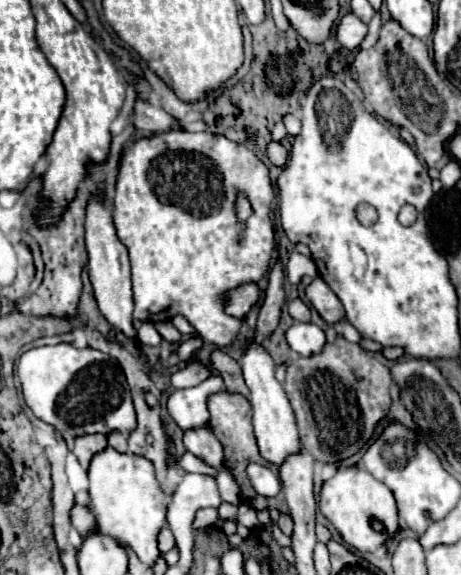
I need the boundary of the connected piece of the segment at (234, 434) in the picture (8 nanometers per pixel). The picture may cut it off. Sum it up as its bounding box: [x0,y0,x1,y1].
[208,392,266,502]

